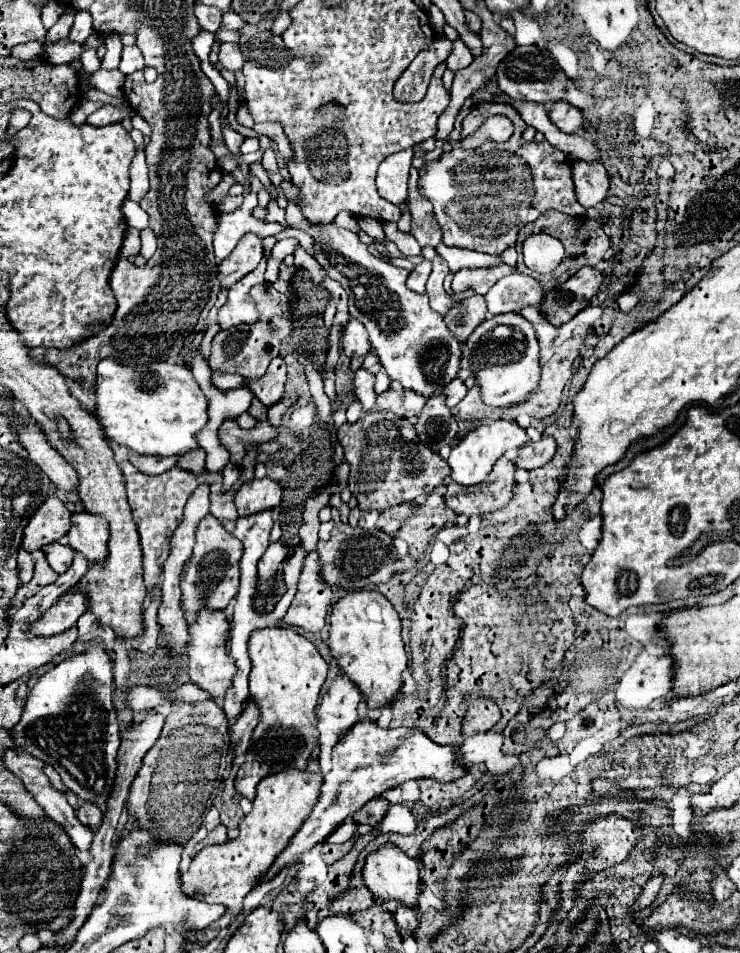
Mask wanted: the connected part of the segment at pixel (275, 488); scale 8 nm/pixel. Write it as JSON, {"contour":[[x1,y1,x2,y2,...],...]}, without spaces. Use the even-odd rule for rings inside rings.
{"contour":[[261,479,261,481,247,481,243,483,237,491,235,491,235,507,239,509,239,517,245,517,245,515,253,515,253,513,259,513,263,509,273,509,281,503,281,485,271,481,271,479]]}

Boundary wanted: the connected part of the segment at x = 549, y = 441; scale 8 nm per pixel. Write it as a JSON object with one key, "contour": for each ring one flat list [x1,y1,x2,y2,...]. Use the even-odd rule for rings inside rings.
{"contour":[[543,435,539,441,525,443,519,449,519,457,515,459,515,463,521,469,537,469,551,461,551,457,555,455,555,449,557,449,555,439,549,435]]}

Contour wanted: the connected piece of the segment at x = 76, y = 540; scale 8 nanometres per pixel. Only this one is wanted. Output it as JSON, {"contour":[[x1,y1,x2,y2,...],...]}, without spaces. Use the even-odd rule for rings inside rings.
{"contour":[[87,511,73,513,71,517,71,529,67,533,69,545,83,553,87,561,93,565,103,563,107,559,107,541,109,541,109,529,107,521,103,517,95,517]]}

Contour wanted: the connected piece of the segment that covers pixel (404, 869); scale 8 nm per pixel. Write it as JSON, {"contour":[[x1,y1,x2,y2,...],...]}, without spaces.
{"contour":[[385,843,365,859,363,881,381,899,397,899,417,905,419,867,399,847]]}

